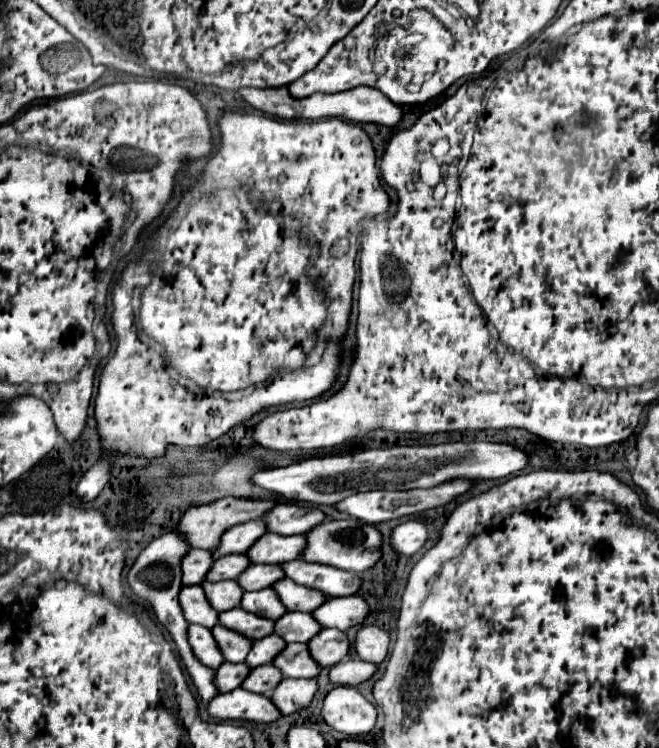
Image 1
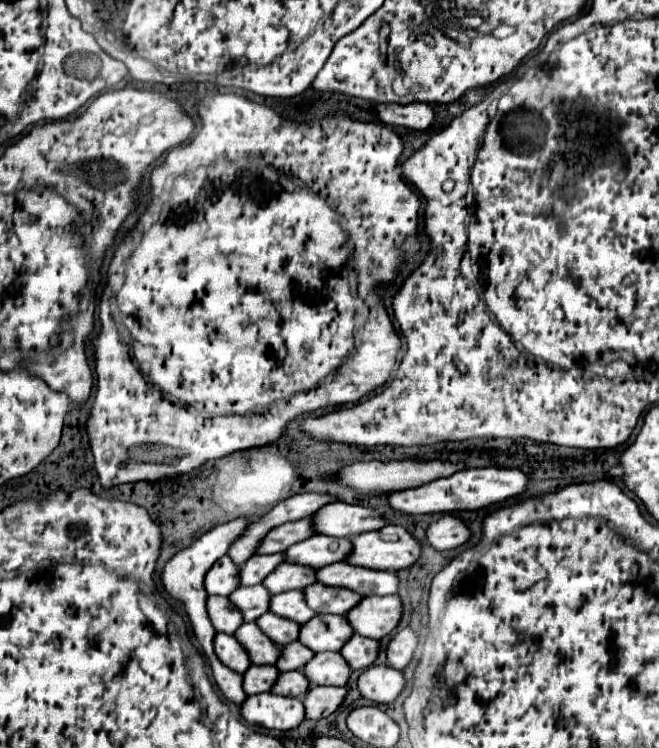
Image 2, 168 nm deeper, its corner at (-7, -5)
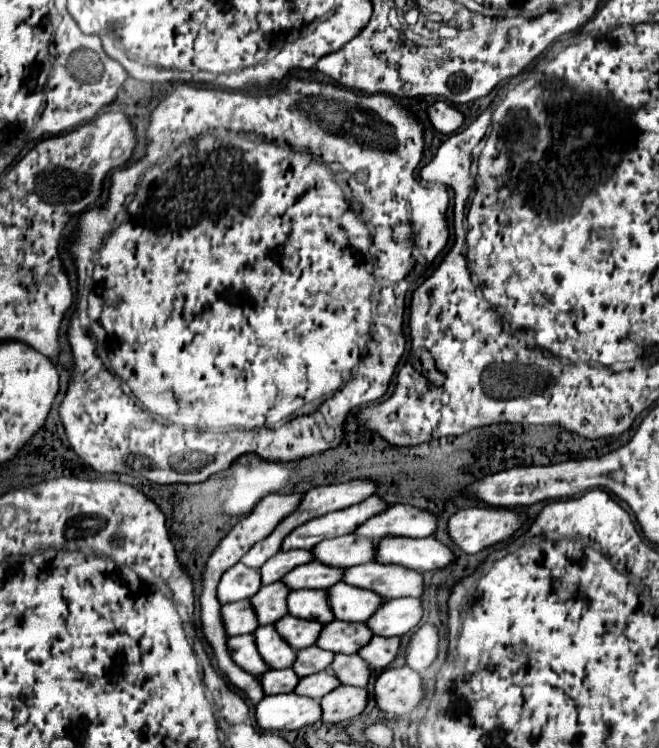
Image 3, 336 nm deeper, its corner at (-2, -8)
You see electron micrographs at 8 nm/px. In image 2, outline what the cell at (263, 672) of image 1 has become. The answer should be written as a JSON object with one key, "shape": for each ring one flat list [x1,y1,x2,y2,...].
{"shape":[[288,671,278,675,270,693,284,697,302,697,306,689,308,689,308,679,300,671]]}

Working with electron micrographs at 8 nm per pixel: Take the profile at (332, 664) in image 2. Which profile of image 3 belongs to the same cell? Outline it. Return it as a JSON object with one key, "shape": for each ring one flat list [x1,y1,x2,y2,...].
{"shape":[[357,654,335,656,331,670,341,680,341,684,349,684,349,686,367,686,373,672,371,666]]}

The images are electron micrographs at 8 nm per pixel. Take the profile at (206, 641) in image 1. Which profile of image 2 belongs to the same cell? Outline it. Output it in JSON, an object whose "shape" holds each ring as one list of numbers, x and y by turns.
{"shape":[[216,633,214,637,214,653,216,657,236,673,244,673,250,667,246,651,240,647,240,643,226,633]]}

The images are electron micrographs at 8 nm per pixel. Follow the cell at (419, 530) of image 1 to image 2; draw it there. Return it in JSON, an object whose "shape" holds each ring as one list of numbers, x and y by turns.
{"shape":[[444,515,442,519,434,521,426,529,426,541,436,551,454,549,454,547,466,543,468,537,470,537,470,531,466,529,464,521,458,515]]}

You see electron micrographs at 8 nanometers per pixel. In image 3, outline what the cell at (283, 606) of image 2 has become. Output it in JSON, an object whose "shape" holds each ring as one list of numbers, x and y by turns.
{"shape":[[293,590,287,598,289,614,305,620,317,620,327,624,335,620,331,606,327,604,327,590]]}

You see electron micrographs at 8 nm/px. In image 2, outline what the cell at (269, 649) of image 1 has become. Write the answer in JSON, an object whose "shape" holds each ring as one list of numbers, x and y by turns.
{"shape":[[292,641,292,645,284,645,280,649,280,657,276,661,278,671,294,671,294,669,302,669,310,659,312,659,312,651,304,645,300,645,298,641]]}

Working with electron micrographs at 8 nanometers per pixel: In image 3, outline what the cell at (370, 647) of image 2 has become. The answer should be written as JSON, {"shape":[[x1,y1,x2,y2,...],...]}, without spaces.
{"shape":[[373,636,373,640,359,650,359,656,363,660,367,660,369,666,379,672,379,670,385,670,387,666,393,664,393,660,399,654,399,648,401,648,399,636,391,636,391,638]]}

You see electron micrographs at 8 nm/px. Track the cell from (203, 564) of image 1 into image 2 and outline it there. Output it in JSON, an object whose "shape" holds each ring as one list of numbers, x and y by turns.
{"shape":[[226,555,220,557,206,573,204,587,206,587,208,595,228,597,232,593,232,589,238,587,238,567]]}

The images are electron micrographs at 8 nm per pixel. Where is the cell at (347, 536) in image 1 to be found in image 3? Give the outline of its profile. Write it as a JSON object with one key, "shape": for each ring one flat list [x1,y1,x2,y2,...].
{"shape":[[389,536,377,546,377,562,401,564,419,572,433,572,453,564,455,554,435,538]]}

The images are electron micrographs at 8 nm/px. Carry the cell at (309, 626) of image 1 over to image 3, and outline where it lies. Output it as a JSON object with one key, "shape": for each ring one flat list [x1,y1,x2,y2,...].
{"shape":[[333,620,323,626,317,646,331,650,331,652,355,654,359,648,363,648,363,644,371,642,371,636,373,632,371,628,367,628,367,624]]}

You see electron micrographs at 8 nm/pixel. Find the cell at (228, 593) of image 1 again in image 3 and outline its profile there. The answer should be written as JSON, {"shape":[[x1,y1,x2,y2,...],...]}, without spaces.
{"shape":[[283,582,261,586,261,590,251,598,251,604,257,612,259,624,275,624,287,616,287,596,291,590]]}

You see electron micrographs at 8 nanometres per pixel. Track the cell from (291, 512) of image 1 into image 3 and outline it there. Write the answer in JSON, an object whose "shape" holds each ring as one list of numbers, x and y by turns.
{"shape":[[395,504,385,512,369,518,361,524,355,534,369,536,379,542,387,536,405,536,405,538,429,538,437,532,437,516,429,510,421,510,407,504]]}

